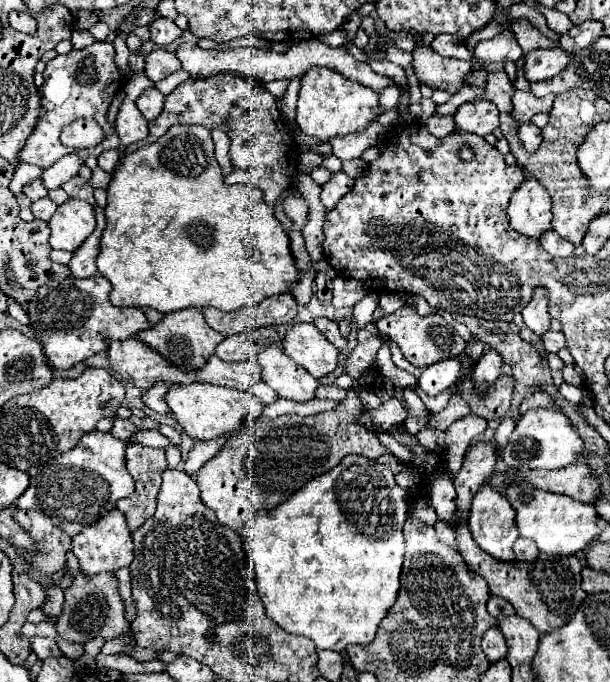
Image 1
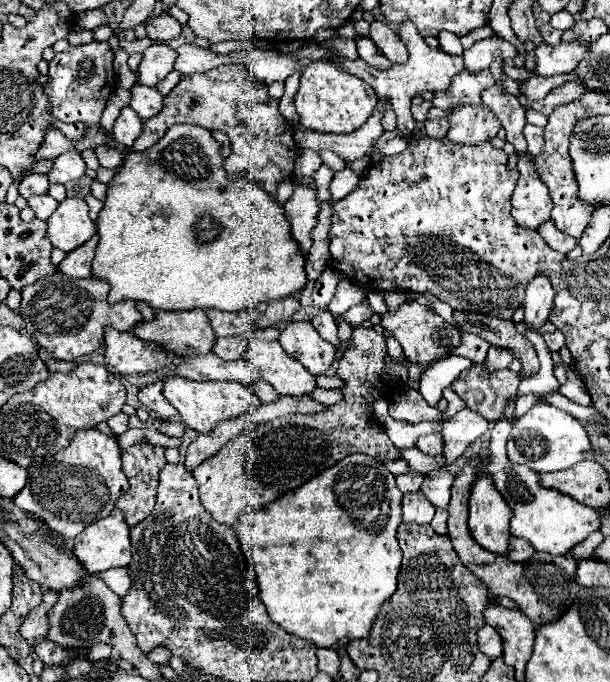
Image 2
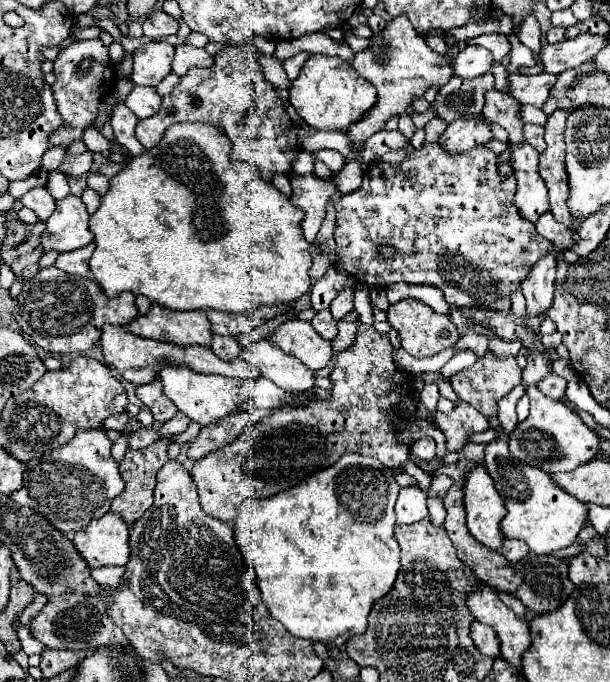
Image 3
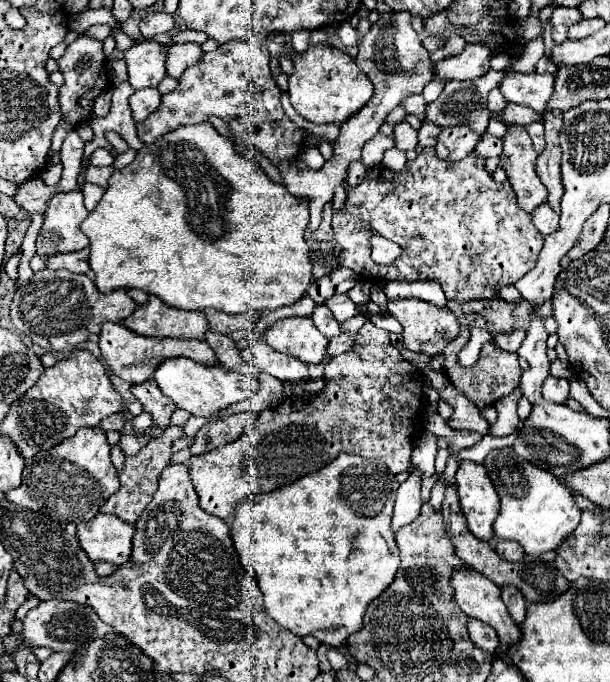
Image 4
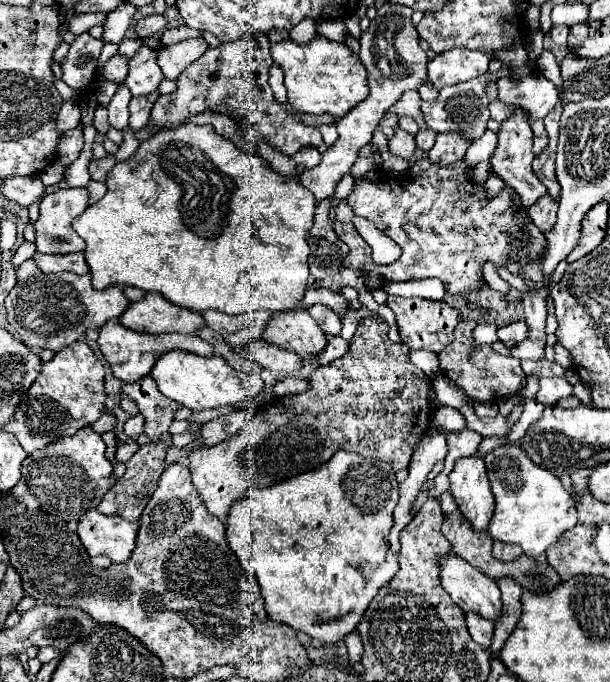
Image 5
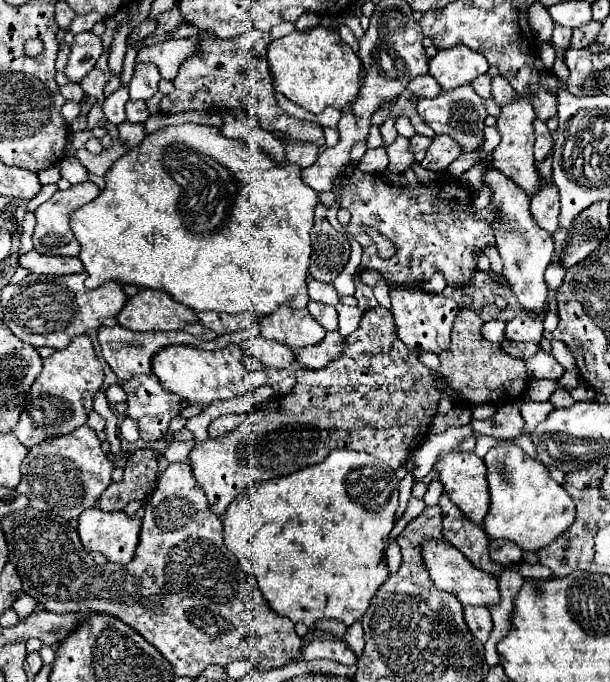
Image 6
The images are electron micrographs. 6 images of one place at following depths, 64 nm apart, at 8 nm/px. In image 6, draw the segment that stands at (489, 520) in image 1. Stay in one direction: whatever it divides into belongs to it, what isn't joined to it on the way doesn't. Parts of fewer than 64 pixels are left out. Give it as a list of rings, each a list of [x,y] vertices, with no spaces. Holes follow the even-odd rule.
[[[448,452],[438,464],[438,478],[444,484],[448,498],[476,524],[488,514],[488,482],[484,460],[476,454]]]

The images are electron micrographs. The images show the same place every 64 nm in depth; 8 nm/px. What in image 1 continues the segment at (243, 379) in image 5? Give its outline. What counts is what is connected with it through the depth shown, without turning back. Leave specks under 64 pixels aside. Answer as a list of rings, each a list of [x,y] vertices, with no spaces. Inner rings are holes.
[[[200,382],[188,386],[170,386],[170,392],[166,394],[166,404],[174,420],[192,440],[214,440],[226,436],[238,430],[246,420],[260,418],[264,410],[264,404],[248,392],[240,392],[224,386],[200,384]]]

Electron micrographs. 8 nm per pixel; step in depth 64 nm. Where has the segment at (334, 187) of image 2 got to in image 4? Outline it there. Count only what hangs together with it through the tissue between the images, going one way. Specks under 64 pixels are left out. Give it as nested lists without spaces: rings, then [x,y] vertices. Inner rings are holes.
[[[358,160],[358,162],[352,162],[350,168],[348,168],[348,176],[346,176],[344,184],[346,184],[348,188],[354,188],[356,184],[360,184],[360,180],[364,178],[364,174],[366,174],[366,166],[364,166],[360,160]]]

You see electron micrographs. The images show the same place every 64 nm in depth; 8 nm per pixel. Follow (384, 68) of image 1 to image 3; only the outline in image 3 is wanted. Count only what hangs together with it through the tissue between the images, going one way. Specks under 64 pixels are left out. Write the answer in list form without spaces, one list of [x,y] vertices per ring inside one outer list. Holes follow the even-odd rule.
[[[346,32],[346,42],[350,44],[350,48],[352,48],[354,52],[364,52],[364,48],[370,48],[370,46],[372,46],[372,44],[370,44],[370,38],[348,36],[348,32]]]

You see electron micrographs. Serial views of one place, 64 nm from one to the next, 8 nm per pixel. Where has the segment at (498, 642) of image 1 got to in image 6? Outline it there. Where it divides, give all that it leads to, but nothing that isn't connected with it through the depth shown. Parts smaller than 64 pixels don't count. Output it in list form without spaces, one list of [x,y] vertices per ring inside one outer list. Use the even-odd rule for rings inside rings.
[[[466,606],[464,608],[464,620],[466,620],[472,636],[484,644],[492,632],[490,610],[482,608],[482,606]]]

